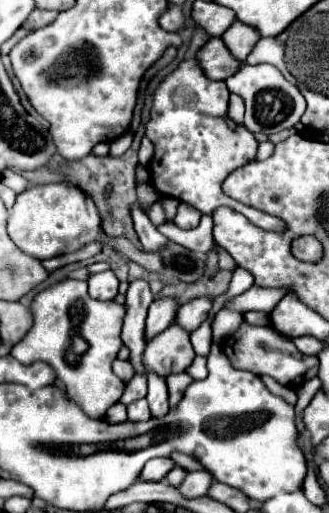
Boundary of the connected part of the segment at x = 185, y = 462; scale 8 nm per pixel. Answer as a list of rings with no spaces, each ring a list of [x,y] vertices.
[[[176,452],[176,454],[170,454],[170,458],[174,460],[176,466],[184,468],[186,472],[192,472],[192,470],[204,470],[204,468],[200,468],[200,462],[196,462],[196,458],[192,458],[192,456],[188,456],[188,454]]]

